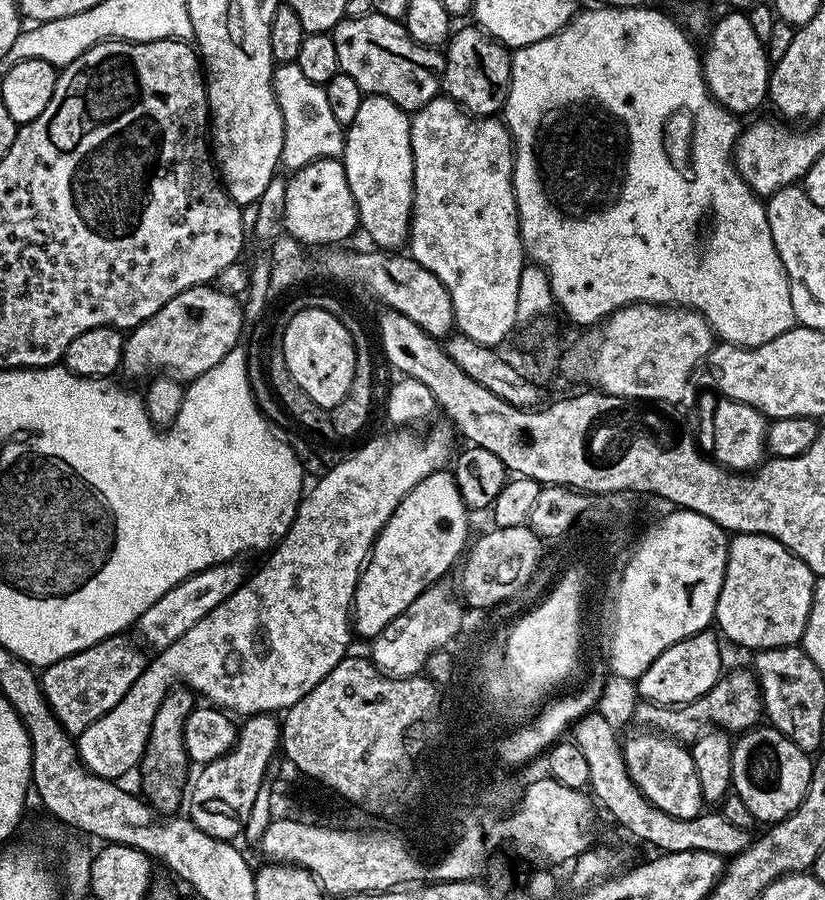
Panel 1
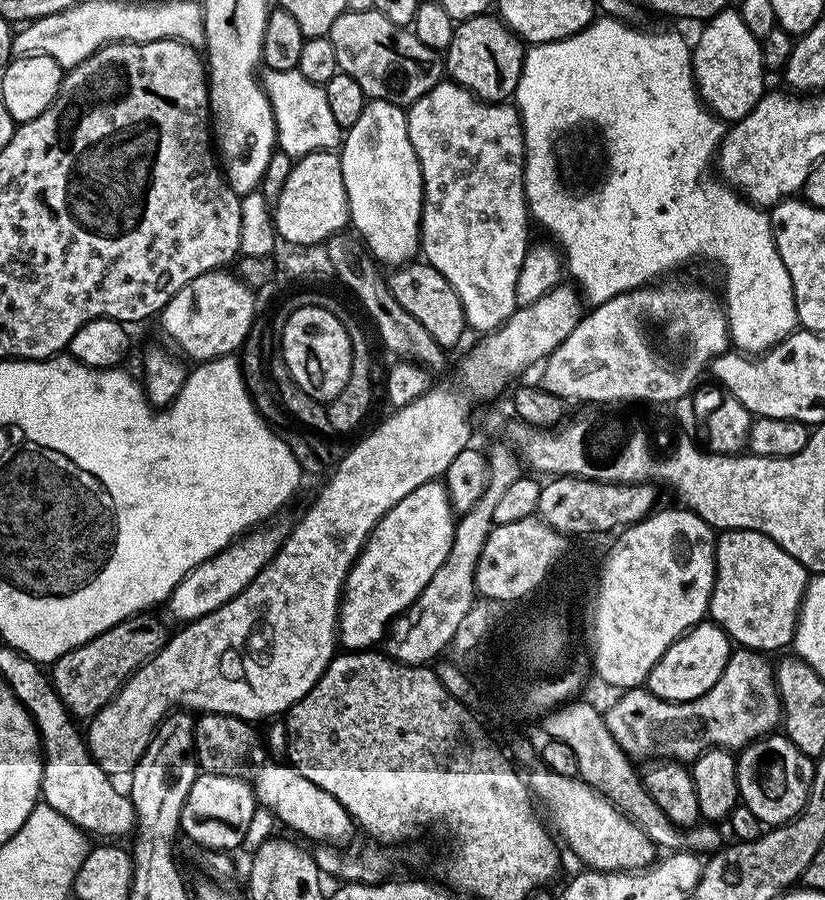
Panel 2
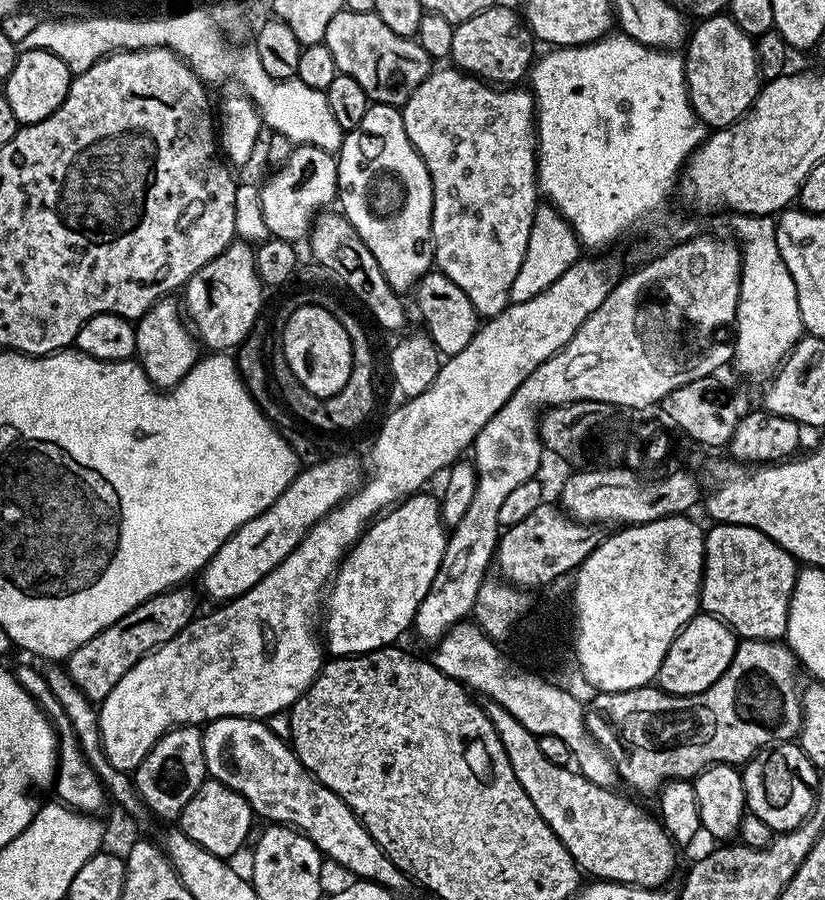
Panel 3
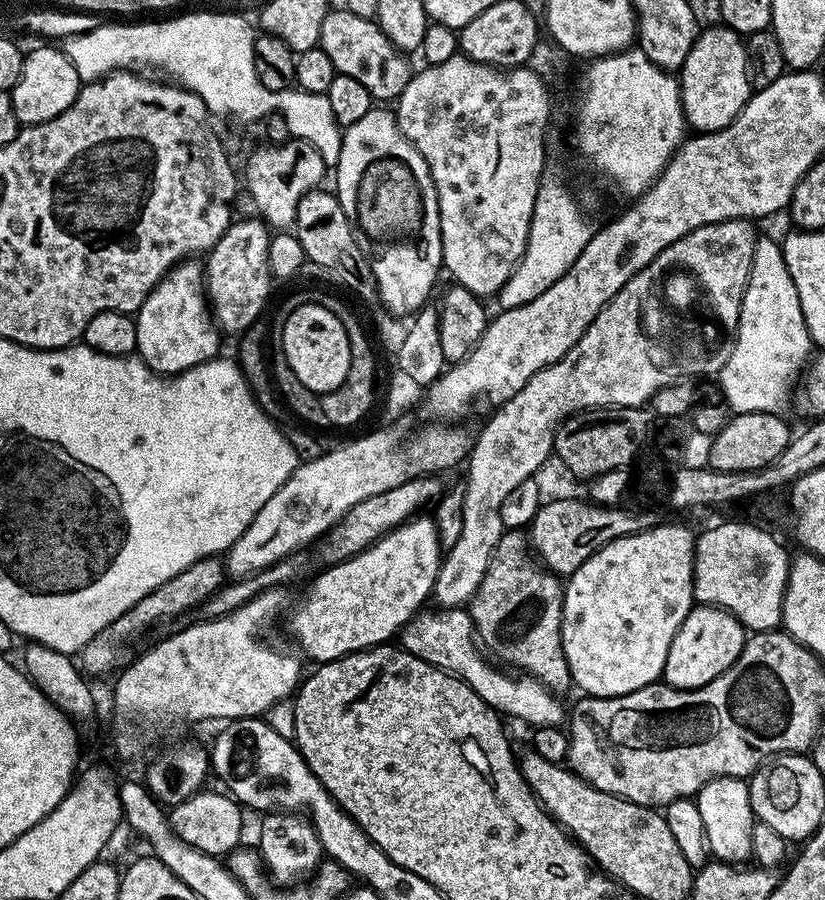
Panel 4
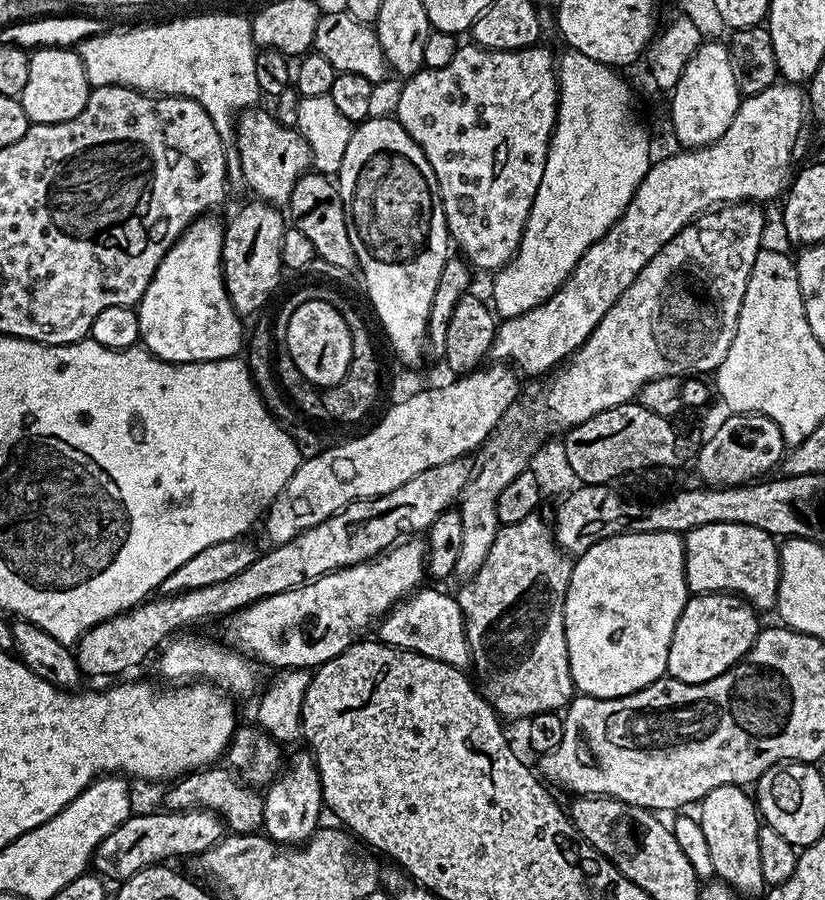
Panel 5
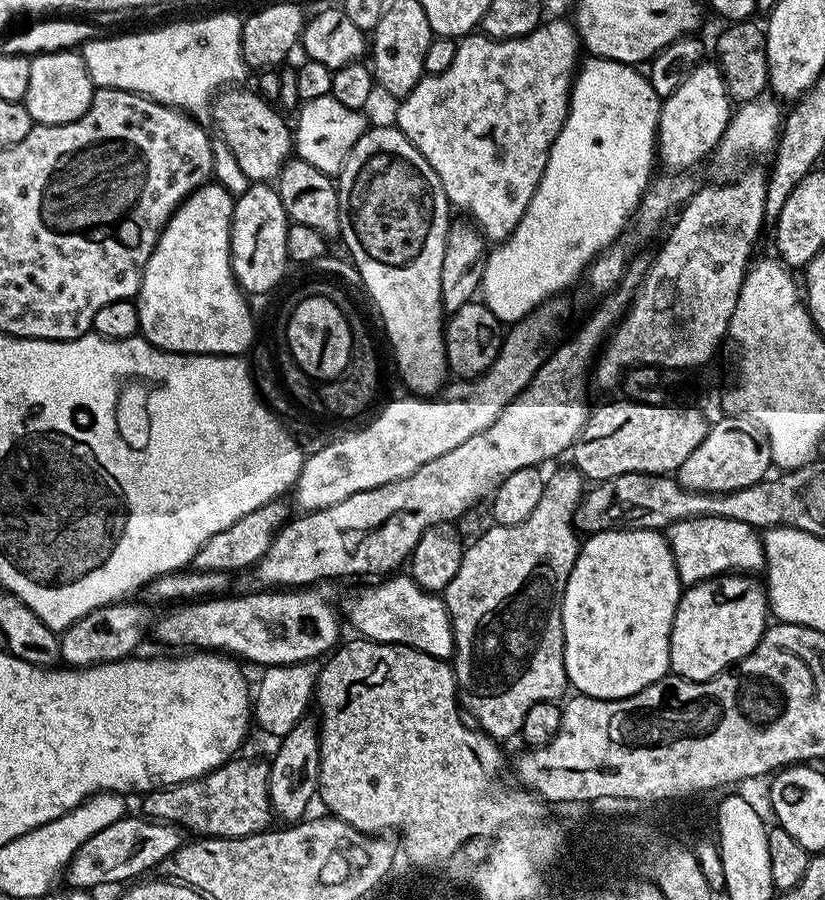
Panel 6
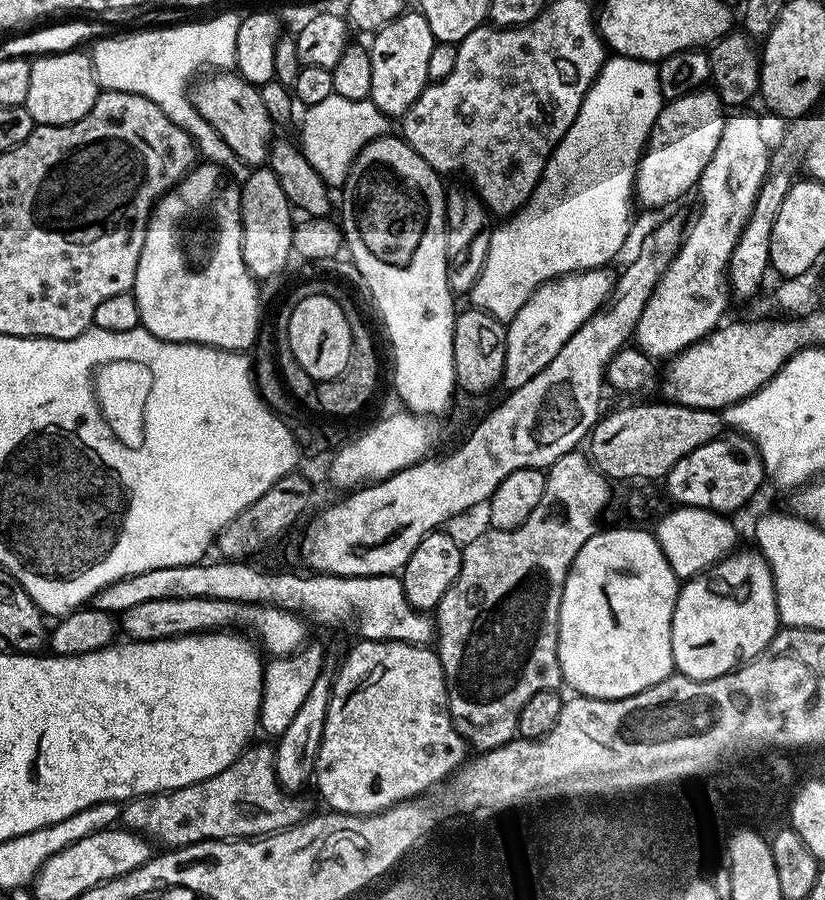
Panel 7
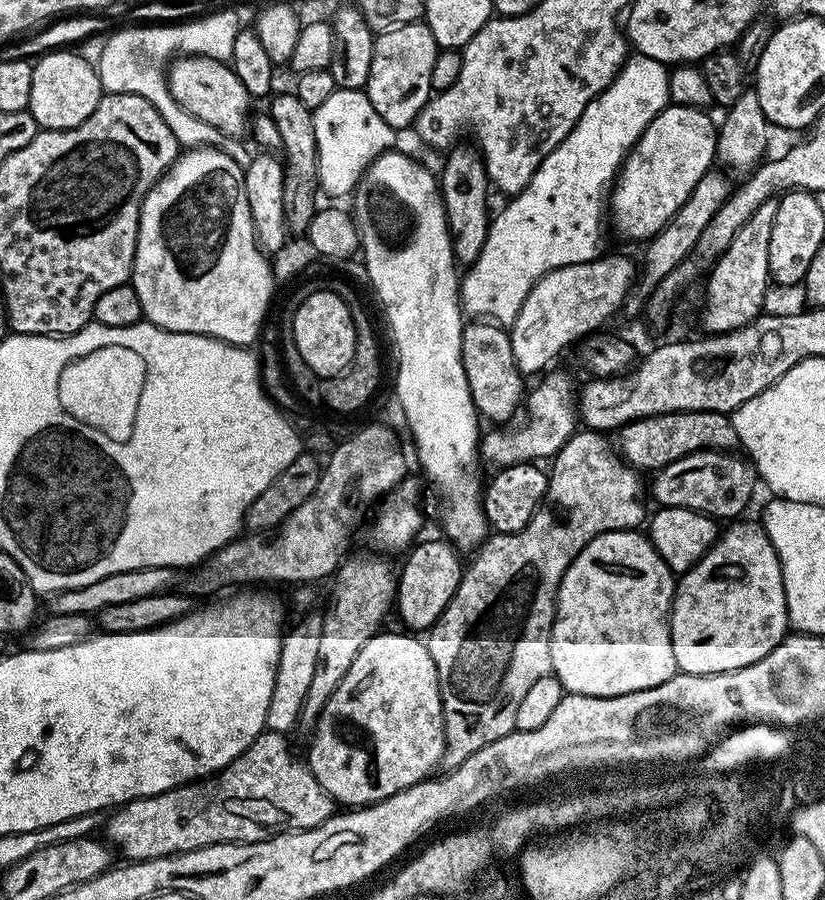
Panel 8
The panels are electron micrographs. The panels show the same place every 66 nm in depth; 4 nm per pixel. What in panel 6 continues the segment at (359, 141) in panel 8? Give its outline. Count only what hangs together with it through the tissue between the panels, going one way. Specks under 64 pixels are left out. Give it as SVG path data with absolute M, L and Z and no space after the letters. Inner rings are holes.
M331 95L303 101L298 108L299 114L300 121L294 124L295 155L301 160L310 162L310 166L322 170L322 174L333 178L339 177L344 168L344 159L350 154L358 138L362 138L362 134L366 131L365 113L344 106Z

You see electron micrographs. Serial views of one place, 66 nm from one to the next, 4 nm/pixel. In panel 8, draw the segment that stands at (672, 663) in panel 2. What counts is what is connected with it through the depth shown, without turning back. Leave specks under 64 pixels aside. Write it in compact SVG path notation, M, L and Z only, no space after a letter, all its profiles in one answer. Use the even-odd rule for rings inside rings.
M729 523L711 550L675 581L670 623L680 672L705 676L745 668L766 658L789 635L778 554L759 523L740 523Z

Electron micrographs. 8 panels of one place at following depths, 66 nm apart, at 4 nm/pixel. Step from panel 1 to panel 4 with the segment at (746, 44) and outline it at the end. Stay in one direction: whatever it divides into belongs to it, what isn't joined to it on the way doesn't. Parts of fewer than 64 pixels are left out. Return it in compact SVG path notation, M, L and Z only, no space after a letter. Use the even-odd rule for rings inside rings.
M719 27L701 31L678 73L684 119L687 127L697 133L717 132L730 126L754 91L748 82L744 40L733 28Z

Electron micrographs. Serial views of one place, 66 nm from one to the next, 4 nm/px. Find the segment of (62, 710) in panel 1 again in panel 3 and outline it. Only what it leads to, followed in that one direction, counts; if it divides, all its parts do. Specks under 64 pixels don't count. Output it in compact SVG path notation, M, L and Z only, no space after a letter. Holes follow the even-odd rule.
M177 586L162 590L157 596L142 602L130 614L118 618L109 628L103 628L90 642L82 642L66 661L69 678L86 694L86 698L99 702L118 686L122 674L130 670L143 656L148 656L155 648L162 647L170 638L174 638L197 615L196 592L189 586Z

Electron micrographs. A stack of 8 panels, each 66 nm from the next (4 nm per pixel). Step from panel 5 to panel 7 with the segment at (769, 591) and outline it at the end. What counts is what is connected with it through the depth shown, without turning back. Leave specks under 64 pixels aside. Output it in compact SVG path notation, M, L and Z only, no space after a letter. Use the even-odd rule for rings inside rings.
M683 506L671 510L673 512L665 511L655 521L654 535L662 554L666 554L666 562L670 562L670 570L674 570L677 581L691 580L693 576L699 576L701 572L714 567L719 560L724 560L737 551L736 528L728 521L731 519L725 513Z

